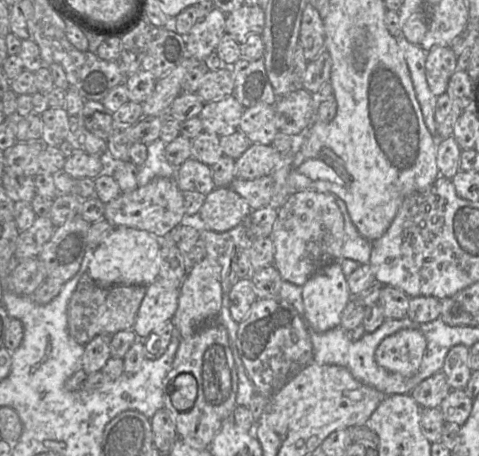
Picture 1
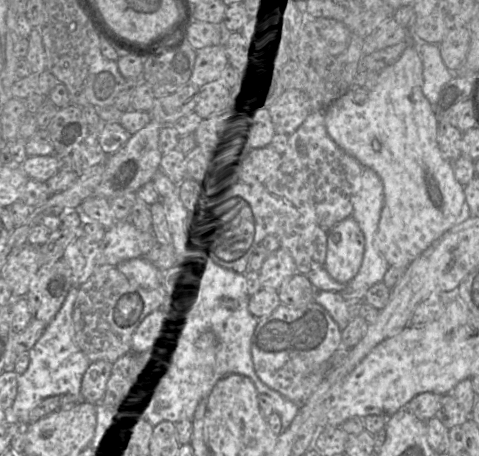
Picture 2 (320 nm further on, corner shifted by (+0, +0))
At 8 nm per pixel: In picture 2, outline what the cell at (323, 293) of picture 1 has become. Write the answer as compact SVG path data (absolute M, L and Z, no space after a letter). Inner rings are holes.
M347 218L328 232L324 269L338 283L347 284L358 274L365 251L365 238L358 223Z

